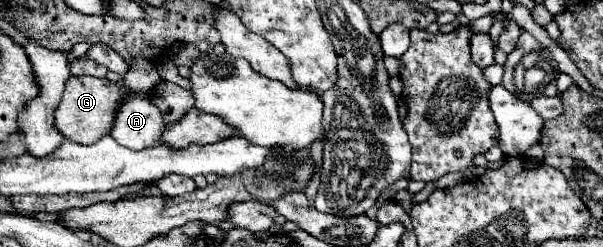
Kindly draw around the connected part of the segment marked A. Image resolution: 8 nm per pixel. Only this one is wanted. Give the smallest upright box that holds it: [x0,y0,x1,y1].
[109,95,163,151]

